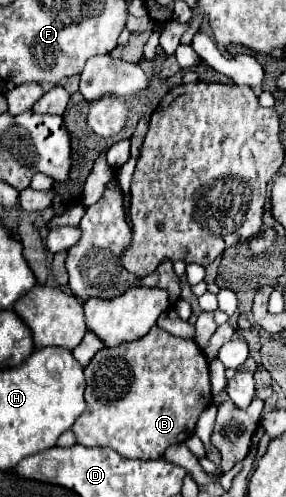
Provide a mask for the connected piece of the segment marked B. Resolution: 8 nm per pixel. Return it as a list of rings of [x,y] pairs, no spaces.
[[[153,327],[141,339],[101,349],[85,367],[85,381],[87,409],[77,417],[77,421],[71,427],[71,431],[77,437],[77,443],[85,447],[111,447],[127,459],[159,459],[163,457],[169,445],[185,443],[193,435],[199,415],[213,401],[209,383],[209,361],[199,349],[199,345],[193,339],[175,337],[159,327]]]

